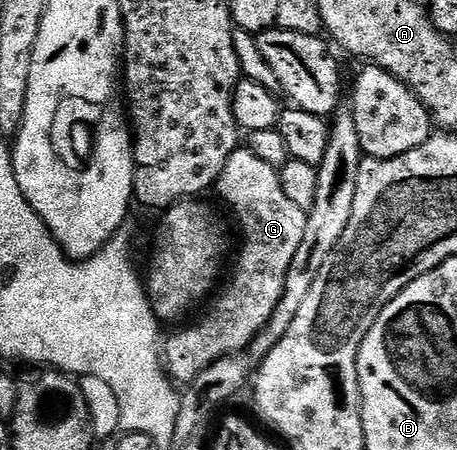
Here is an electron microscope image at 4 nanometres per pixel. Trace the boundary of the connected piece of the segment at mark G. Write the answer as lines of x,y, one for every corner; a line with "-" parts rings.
240,148
233,152
219,177
218,190
239,221
243,243
239,246
231,279
223,291
220,289
214,295
215,303
208,308
207,315
162,343
161,358
166,373
172,383
183,388
195,382
214,362
244,353
267,326
283,295
285,278
301,245
301,236
305,236
307,211
297,208
285,196
276,166
265,164
251,150

